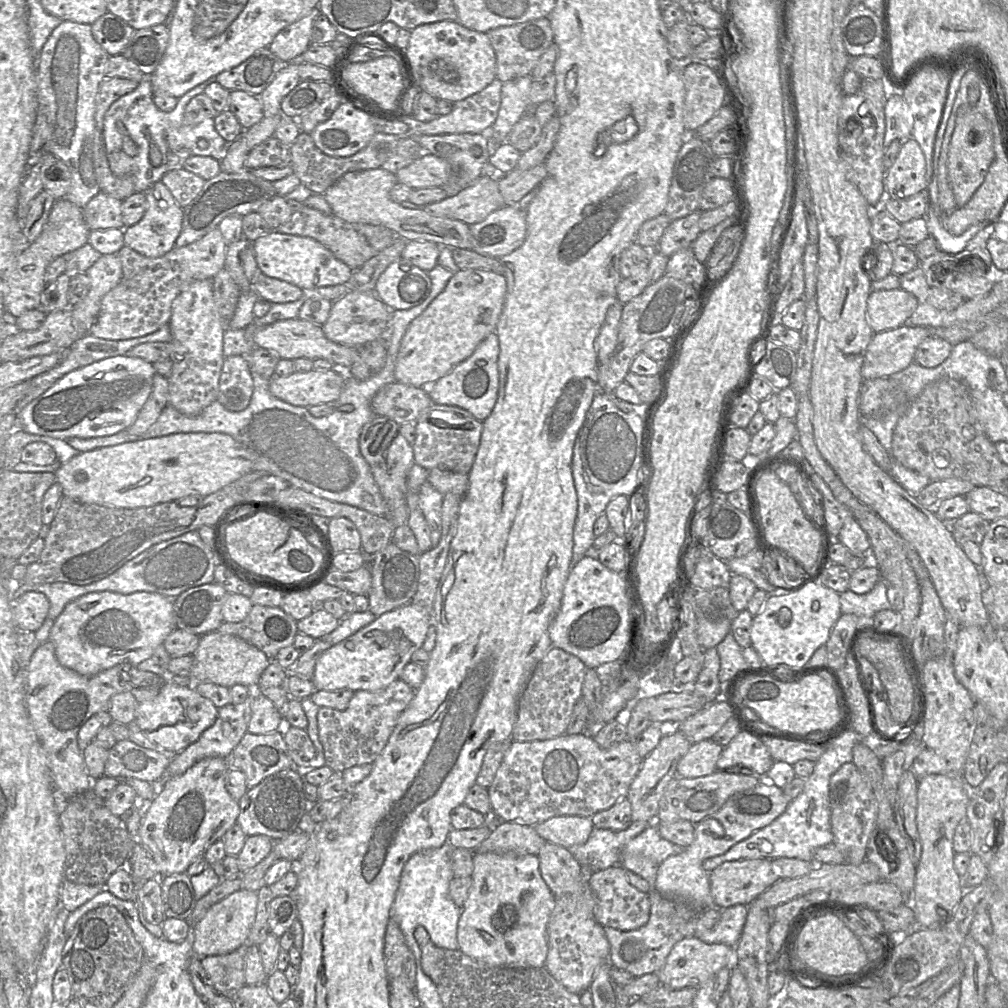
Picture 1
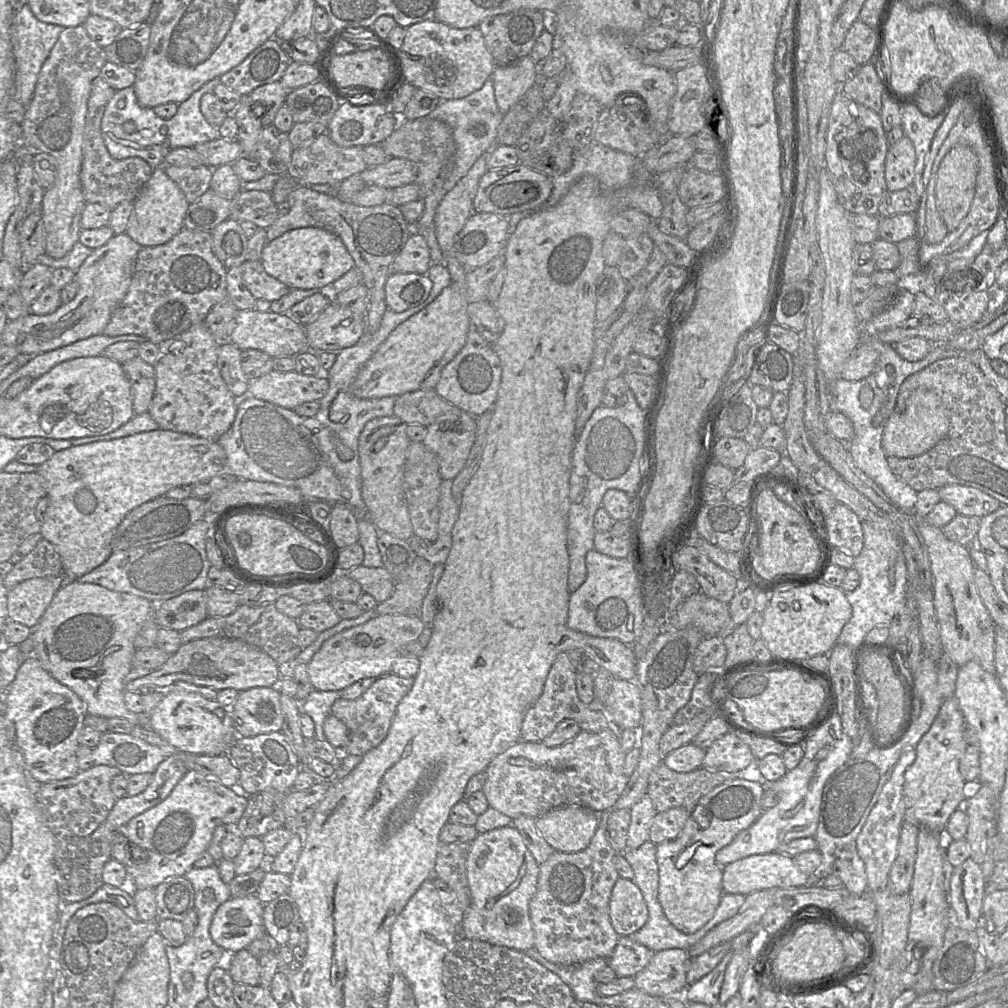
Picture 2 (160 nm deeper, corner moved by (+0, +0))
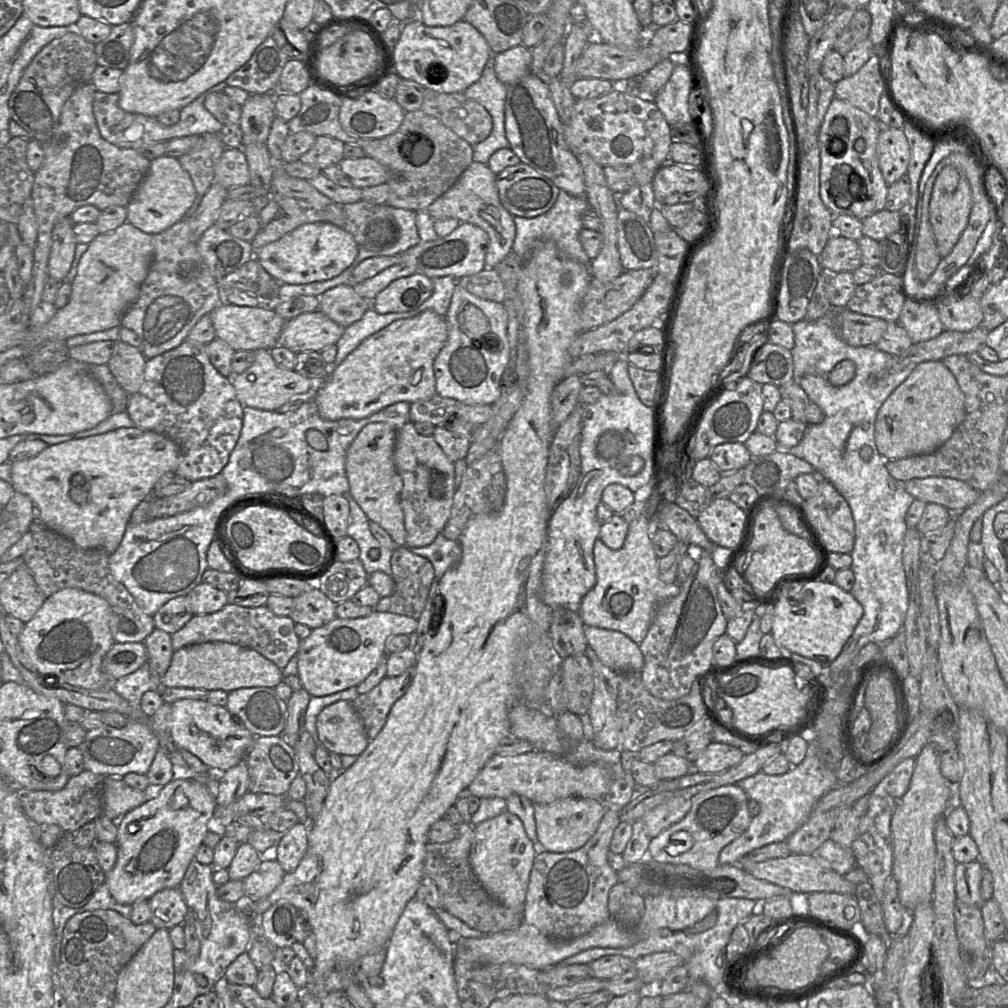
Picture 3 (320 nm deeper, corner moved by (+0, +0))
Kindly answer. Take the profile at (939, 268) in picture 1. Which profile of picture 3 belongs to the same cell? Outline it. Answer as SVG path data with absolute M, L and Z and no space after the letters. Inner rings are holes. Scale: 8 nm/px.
M944 294L937 308L945 330L969 332L983 321L983 310L977 298Z

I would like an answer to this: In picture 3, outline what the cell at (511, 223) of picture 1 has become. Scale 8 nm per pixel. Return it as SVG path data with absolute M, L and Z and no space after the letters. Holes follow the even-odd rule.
M460 223L459 226L445 237L423 242L410 247L404 252L391 256L375 256L363 260L353 270L350 286L374 277L382 270L396 264L415 267L416 273L429 278L452 276L455 279L474 275L485 269L485 257L488 246L488 235L480 227L470 223Z

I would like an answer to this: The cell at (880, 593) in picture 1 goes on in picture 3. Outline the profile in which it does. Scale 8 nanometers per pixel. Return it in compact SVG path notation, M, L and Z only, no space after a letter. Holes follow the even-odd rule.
M826 313L813 321L800 320L791 324L791 327L795 340L795 345L790 350L794 362L794 379L799 382L810 401L823 410L825 417L819 424L808 425L802 440L790 450L784 451L789 451L790 454L810 463L821 479L826 479L837 489L849 504L855 524L855 542L850 553L852 557L850 568L854 573L855 582L850 593L862 605L863 616L840 654L825 667L825 681L832 689L840 675L847 675L851 662L866 644L870 642L885 644L903 629L909 606L903 566L904 536L908 529L905 515L915 498L904 489L904 482L897 481L888 472L885 459L876 447L874 430L878 410L892 392L909 377L917 364L911 363L899 372L890 373L895 356L880 351L875 346L854 347L845 343L834 331L832 313ZM845 359L855 363L855 376L845 385L833 386L827 380L827 375L836 364Z

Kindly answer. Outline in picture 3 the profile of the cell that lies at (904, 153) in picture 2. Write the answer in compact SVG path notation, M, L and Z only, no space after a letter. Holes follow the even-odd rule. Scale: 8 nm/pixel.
M882 126L878 137L877 155L881 173L888 185L907 174L910 147L903 128Z

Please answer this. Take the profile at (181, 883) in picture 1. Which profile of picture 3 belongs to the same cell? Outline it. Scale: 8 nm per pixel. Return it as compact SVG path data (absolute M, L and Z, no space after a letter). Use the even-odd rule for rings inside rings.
M179 887L165 888L149 899L150 921L157 928L171 929L182 925L188 908Z

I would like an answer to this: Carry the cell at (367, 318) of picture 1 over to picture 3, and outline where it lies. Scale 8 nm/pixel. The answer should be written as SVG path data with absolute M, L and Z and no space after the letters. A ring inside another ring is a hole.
M320 310L302 313L287 320L279 337L279 345L292 352L321 352L336 345L345 327L336 323Z

